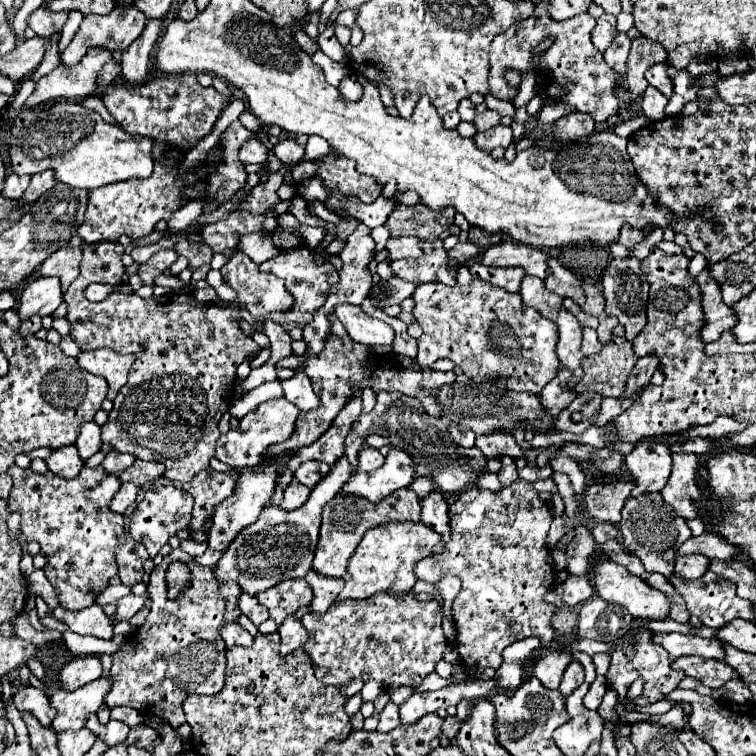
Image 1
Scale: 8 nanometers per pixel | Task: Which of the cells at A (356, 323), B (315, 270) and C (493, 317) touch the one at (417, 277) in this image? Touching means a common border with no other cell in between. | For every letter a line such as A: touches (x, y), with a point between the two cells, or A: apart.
A: apart
B: apart
C: touches (426, 282)

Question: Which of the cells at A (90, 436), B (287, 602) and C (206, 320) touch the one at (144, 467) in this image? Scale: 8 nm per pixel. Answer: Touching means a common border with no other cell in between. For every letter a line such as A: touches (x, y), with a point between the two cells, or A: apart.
A: apart
B: apart
C: touches (154, 461)

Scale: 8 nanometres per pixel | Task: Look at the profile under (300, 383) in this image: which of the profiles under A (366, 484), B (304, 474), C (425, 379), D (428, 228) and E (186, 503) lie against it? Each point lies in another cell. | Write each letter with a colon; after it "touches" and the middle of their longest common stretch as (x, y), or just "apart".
A: apart
B: apart
C: touches (313, 390)
D: apart
E: apart

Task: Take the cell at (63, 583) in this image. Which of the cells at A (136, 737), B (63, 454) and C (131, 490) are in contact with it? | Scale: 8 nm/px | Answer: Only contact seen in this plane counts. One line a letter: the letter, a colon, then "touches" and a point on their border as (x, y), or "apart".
A: apart
B: touches (65, 477)
C: touches (112, 499)

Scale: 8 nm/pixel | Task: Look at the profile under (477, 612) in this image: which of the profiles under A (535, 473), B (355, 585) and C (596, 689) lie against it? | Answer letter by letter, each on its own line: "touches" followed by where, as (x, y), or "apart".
A: touches (526, 480)
B: touches (418, 562)
C: apart

